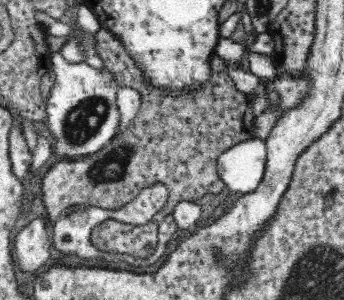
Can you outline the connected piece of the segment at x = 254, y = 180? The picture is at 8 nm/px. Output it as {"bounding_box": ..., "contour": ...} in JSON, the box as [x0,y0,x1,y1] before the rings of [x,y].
{"bounding_box":[216,134,266,192],"contour":[[[257,134],[235,144],[216,156],[216,171],[230,192],[254,192],[264,175],[266,162],[265,140]]]}

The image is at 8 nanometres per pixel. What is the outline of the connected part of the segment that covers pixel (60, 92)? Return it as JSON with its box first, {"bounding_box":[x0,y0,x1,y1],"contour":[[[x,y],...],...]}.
{"bounding_box":[44,55,118,161],"contour":[[[60,55],[53,56],[51,68],[56,74],[54,85],[44,108],[44,134],[49,138],[52,152],[60,156],[61,161],[79,161],[87,159],[103,150],[111,143],[118,124],[115,96],[117,86],[112,78],[102,76],[90,65],[68,64]]]}

